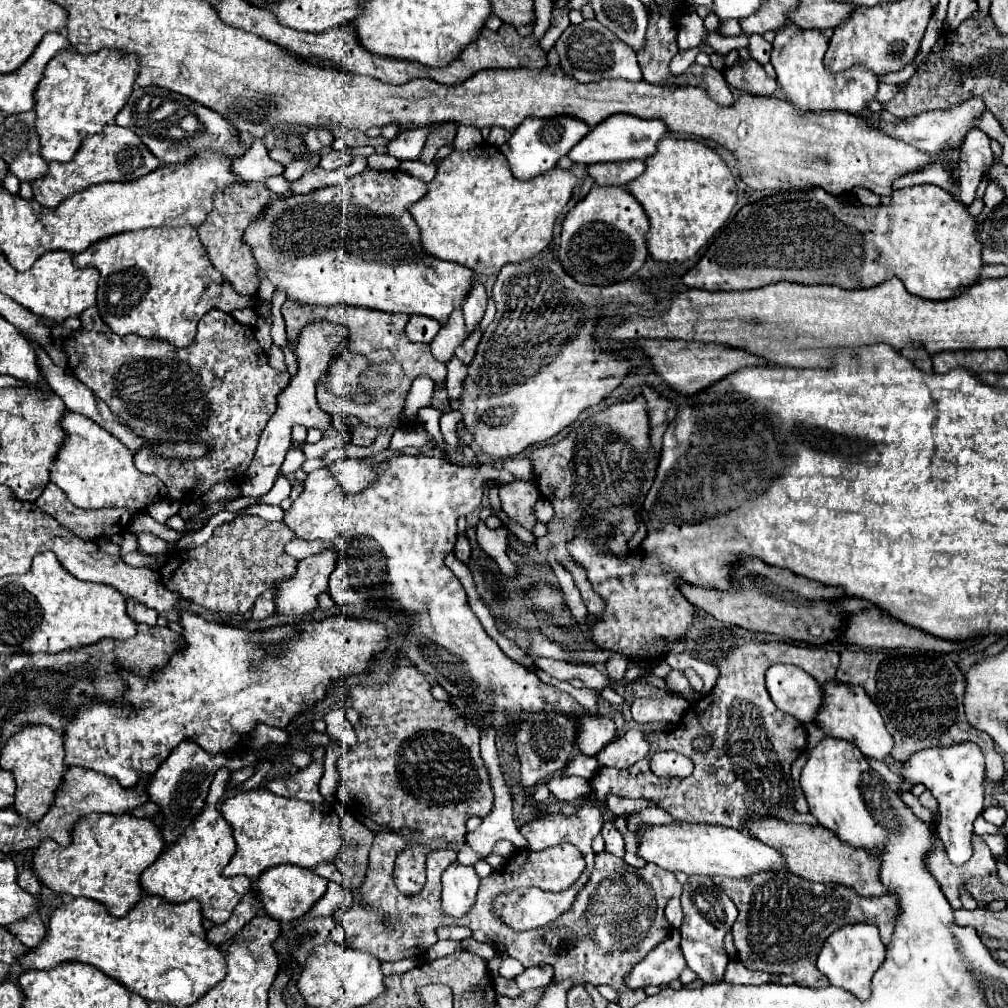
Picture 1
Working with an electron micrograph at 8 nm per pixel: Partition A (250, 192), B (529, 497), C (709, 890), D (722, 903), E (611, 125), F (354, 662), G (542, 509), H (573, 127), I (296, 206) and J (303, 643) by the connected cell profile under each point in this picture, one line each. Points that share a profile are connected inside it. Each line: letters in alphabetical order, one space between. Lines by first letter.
A
B
C D
E
F J
G
H
I

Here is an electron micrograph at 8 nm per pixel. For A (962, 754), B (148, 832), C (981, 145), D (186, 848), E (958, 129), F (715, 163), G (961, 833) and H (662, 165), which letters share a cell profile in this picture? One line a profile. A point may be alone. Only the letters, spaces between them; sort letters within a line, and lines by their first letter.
A G
B
C
D
E
F H

